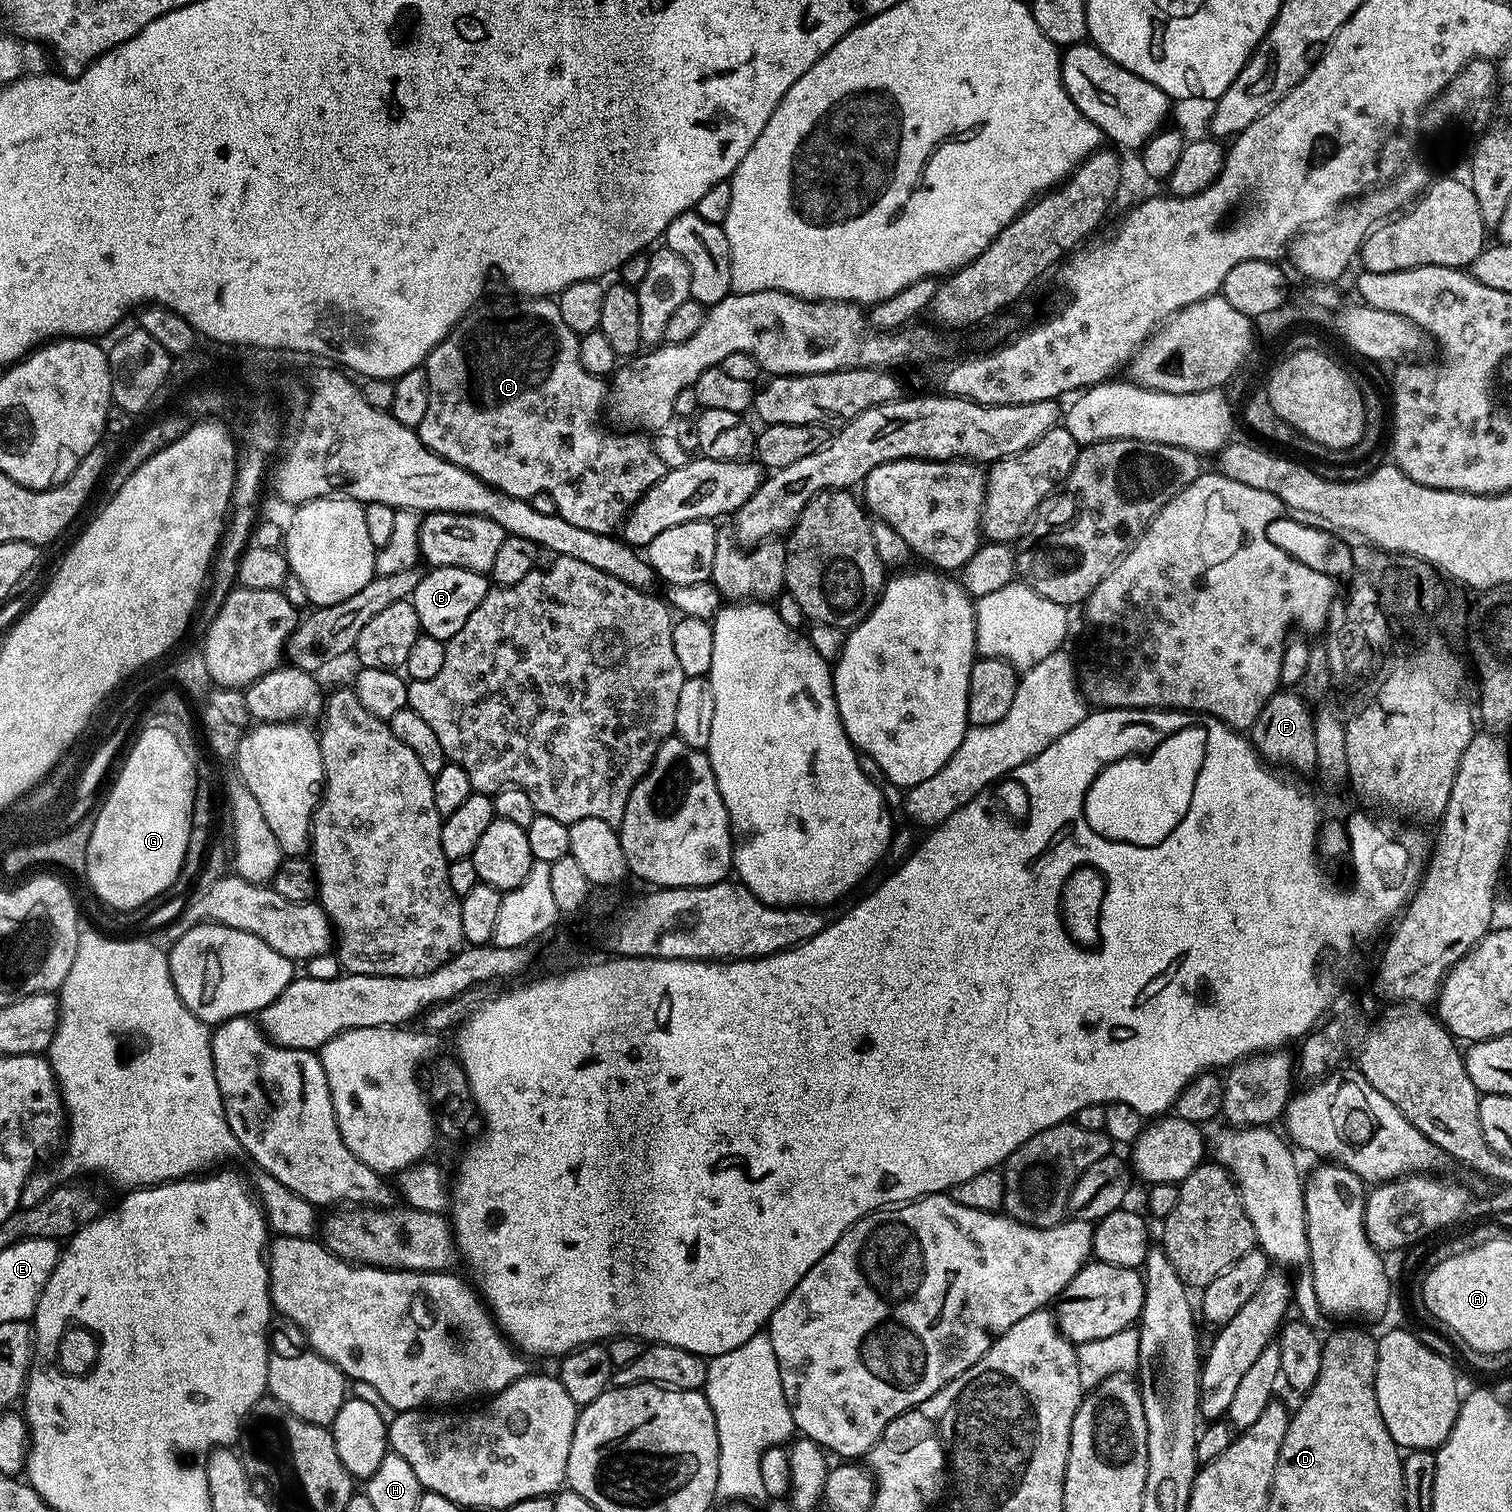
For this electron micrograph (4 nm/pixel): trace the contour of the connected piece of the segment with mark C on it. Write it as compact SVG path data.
M512 298L516 300L492 300L489 304L485 302L477 303L476 307L472 309L468 315L463 316L456 325L450 330L448 335L441 344L436 347L428 355L426 361L426 371L428 373L428 385L430 386L430 406L426 406L426 418L422 418L422 422L419 426L420 441L432 451L434 454L438 454L442 458L446 458L450 462L454 462L458 466L462 466L466 470L470 470L470 474L474 474L478 478L482 478L482 482L486 482L491 488L498 489L502 494L510 494L514 498L519 500L531 501L534 494L550 494L550 498L554 498L554 506L556 507L557 513L562 518L566 518L566 522L570 522L574 526L582 526L582 530L594 530L595 532L606 532L609 534L615 533L617 529L624 523L625 516L631 512L632 507L640 501L642 494L646 494L650 490L650 486L654 486L654 482L658 482L663 478L665 474L665 466L662 462L662 458L658 458L658 450L656 449L655 443L651 439L647 440L647 435L641 434L636 430L613 430L611 427L603 428L600 425L600 411L605 411L606 405L610 400L610 388L607 383L601 377L590 374L590 370L586 370L582 366L580 361L580 336L574 330L570 330L570 326L566 326L566 322L562 322L562 314L560 313L560 305L555 299L552 298Z

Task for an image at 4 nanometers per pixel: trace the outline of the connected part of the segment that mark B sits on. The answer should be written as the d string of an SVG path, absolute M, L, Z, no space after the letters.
M432 568L421 575L418 586L410 597L418 614L421 633L447 642L466 626L466 618L478 610L478 602L486 598L490 580L485 573L461 568Z

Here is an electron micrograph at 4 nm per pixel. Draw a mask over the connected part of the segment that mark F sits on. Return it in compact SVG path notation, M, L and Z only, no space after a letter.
M1277 690L1262 706L1250 729L1253 748L1269 765L1285 764L1300 772L1311 773L1316 767L1313 709L1296 690Z

